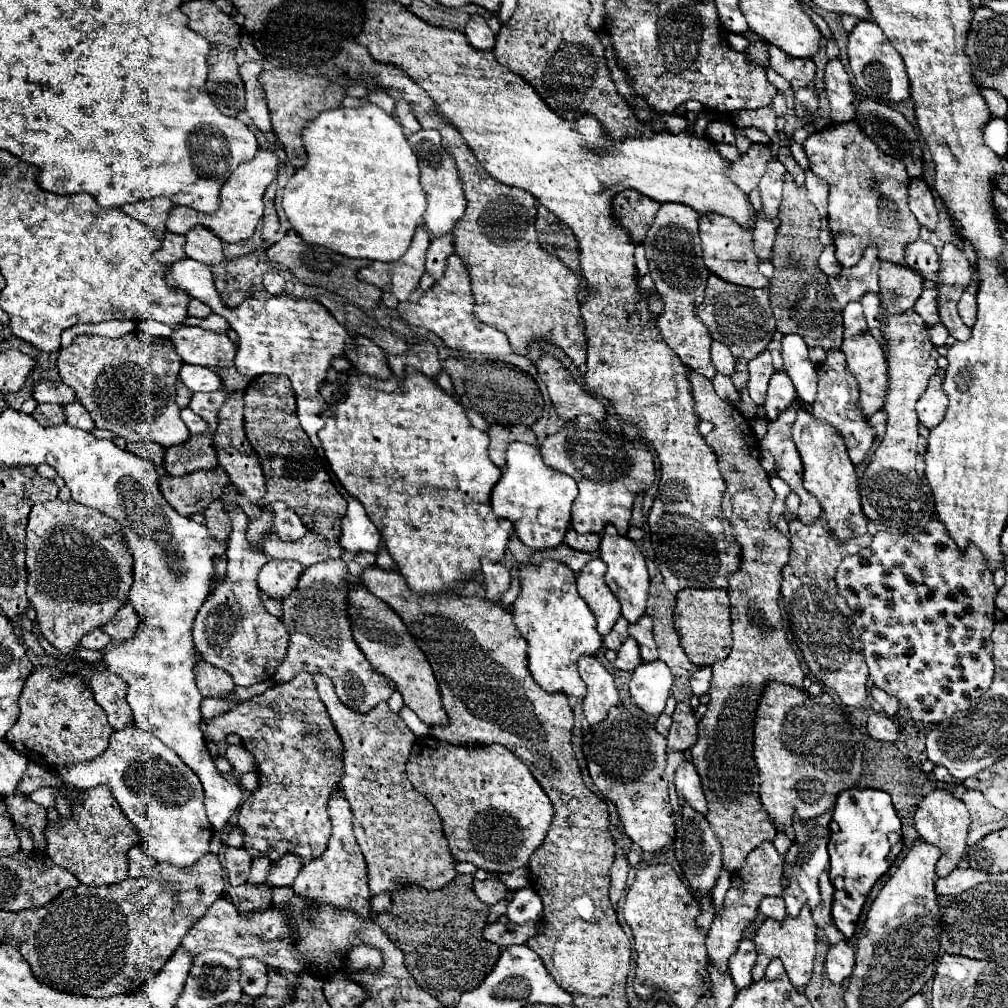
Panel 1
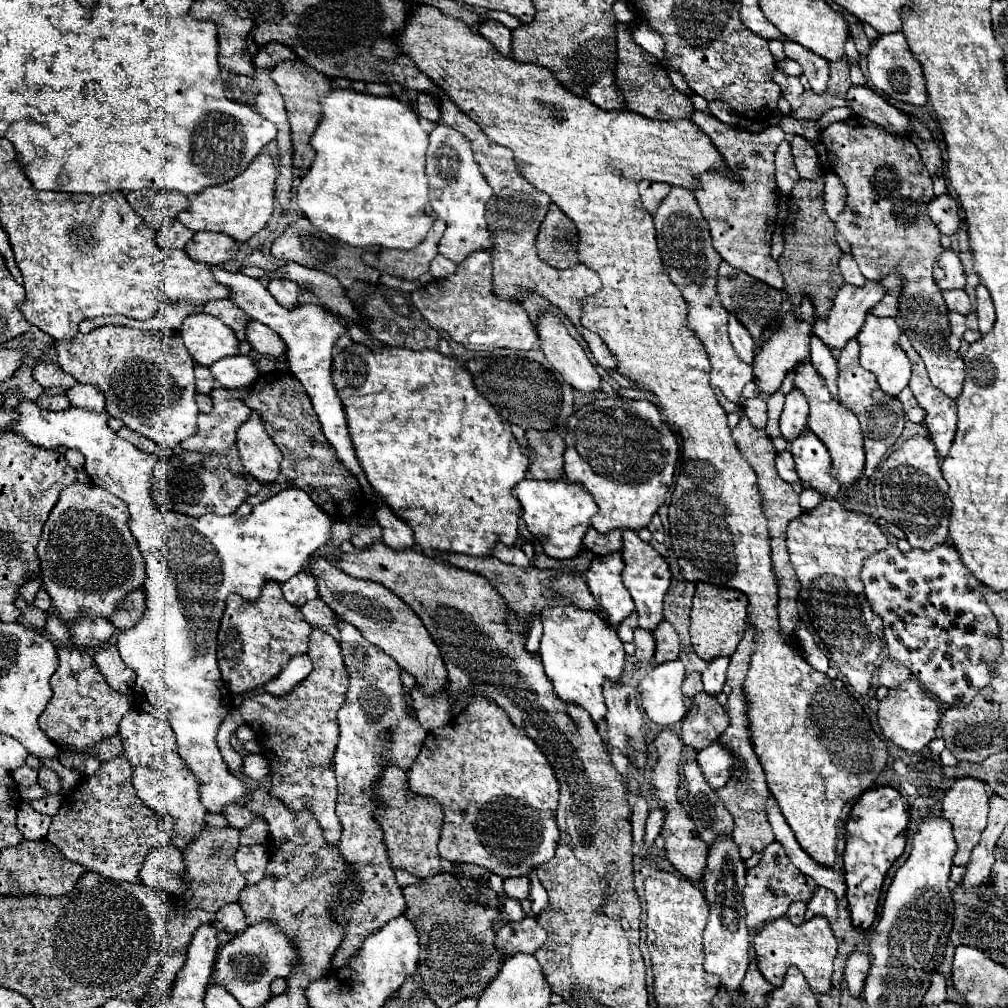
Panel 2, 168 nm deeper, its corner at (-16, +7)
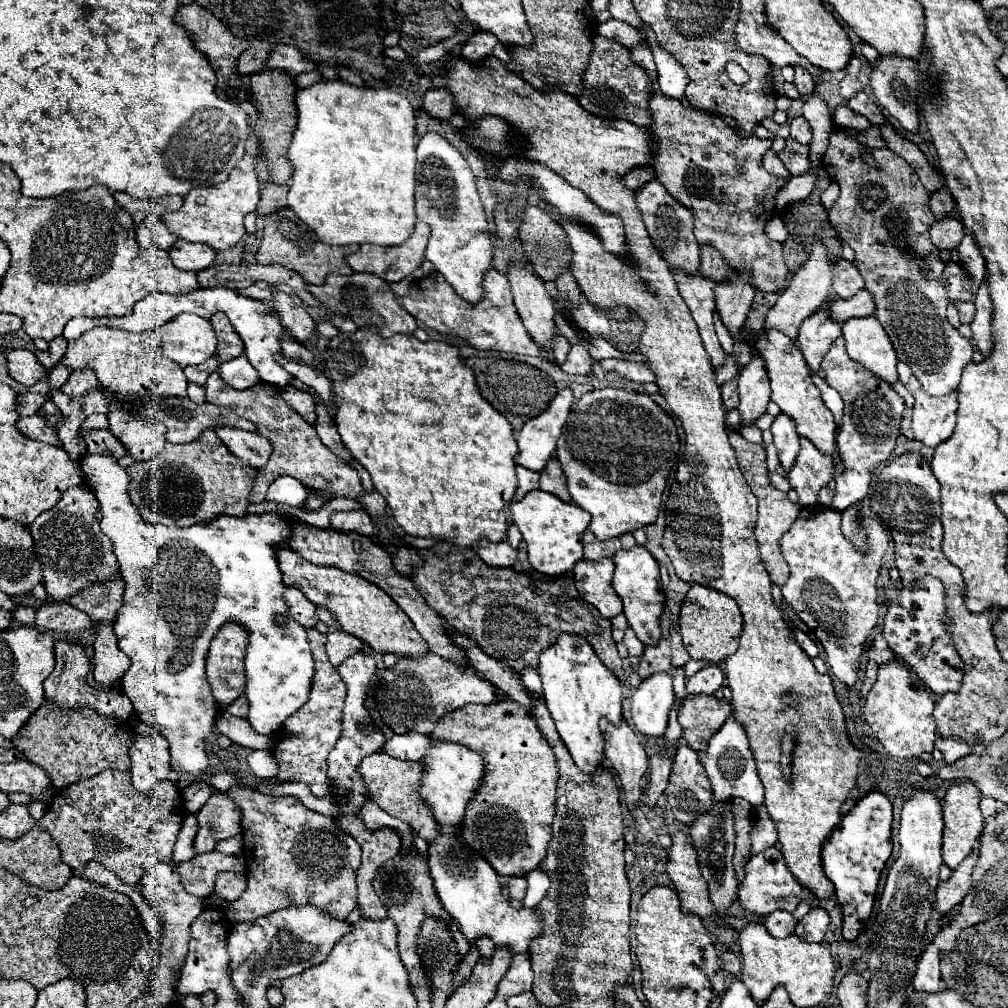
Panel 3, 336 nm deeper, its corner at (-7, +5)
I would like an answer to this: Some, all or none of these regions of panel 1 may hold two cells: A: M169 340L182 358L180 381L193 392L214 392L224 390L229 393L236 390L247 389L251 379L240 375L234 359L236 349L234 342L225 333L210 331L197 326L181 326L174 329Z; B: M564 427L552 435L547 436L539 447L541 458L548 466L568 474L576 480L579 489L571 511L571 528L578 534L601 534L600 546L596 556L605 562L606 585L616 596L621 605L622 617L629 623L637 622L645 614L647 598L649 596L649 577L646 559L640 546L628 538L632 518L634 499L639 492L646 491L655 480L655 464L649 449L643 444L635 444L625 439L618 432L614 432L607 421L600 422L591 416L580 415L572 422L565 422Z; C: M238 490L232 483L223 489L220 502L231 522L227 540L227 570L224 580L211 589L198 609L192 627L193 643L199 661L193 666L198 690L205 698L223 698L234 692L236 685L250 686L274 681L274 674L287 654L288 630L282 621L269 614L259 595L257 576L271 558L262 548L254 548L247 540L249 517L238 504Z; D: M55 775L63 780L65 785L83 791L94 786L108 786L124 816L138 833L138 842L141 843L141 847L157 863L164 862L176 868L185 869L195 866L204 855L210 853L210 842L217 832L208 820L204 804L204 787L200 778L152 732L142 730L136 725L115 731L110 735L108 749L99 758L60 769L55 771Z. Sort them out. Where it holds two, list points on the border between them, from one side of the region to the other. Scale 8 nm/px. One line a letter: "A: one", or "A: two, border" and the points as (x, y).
A: two, border (183, 363), (193, 363), (209, 367), (221, 380), (221, 388)
B: two, border (601, 533), (603, 528), (608, 523), (611, 523), (619, 533), (626, 535)
C: two, border (199, 659), (202, 658), (210, 664), (223, 669), (231, 675), (237, 684)
D: one

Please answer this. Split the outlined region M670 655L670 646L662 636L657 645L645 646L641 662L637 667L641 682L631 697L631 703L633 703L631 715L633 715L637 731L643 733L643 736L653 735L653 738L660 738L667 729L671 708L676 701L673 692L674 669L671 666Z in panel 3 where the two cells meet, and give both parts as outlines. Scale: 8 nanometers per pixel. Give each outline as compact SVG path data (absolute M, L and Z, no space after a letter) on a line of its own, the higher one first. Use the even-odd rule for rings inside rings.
M663 636L659 638L657 645L645 646L641 662L637 667L640 679L643 680L658 672L673 673L670 655L670 646Z
M658 672L641 680L631 697L631 715L635 727L643 736L660 738L668 726L676 696L673 692L673 673Z

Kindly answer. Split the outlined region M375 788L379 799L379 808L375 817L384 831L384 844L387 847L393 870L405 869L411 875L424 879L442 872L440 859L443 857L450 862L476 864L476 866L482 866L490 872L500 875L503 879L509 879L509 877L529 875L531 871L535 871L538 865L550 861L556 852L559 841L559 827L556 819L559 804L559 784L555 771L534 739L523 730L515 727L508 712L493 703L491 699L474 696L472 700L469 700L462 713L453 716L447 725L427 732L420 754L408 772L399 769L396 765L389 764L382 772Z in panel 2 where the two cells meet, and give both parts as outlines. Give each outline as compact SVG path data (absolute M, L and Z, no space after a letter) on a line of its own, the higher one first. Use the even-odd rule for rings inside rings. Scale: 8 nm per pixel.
M474 696L472 700L469 700L462 713L453 716L453 719L447 725L427 732L420 754L406 773L406 779L410 792L414 793L414 795L436 799L443 807L444 819L437 846L440 858L443 857L450 862L460 864L476 864L476 866L482 866L490 870L490 872L500 875L503 879L509 879L509 877L527 876L531 871L535 871L538 865L547 863L554 857L559 841L559 827L556 819L559 804L559 784L555 771L534 739L523 730L515 727L510 720L508 712L504 711L504 708L499 707L496 703L493 703L491 699Z
M389 764L375 785L379 808L375 817L384 831L384 844L387 847L393 870L405 869L411 875L424 879L442 872L438 840L440 840L444 810L433 798L414 795L407 787L407 771Z

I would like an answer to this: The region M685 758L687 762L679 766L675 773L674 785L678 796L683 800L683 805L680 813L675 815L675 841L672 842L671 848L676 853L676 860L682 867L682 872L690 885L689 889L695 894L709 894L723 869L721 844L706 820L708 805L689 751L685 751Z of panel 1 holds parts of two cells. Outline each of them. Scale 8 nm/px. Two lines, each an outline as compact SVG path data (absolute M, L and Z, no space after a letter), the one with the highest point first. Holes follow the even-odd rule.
M685 751L686 763L676 770L674 785L678 796L683 802L690 805L693 810L706 817L708 815L708 805L698 772L691 761L691 754Z
M685 802L681 807L680 813L675 815L675 841L671 848L676 853L676 860L682 867L689 889L695 894L709 894L723 869L721 844L705 816Z

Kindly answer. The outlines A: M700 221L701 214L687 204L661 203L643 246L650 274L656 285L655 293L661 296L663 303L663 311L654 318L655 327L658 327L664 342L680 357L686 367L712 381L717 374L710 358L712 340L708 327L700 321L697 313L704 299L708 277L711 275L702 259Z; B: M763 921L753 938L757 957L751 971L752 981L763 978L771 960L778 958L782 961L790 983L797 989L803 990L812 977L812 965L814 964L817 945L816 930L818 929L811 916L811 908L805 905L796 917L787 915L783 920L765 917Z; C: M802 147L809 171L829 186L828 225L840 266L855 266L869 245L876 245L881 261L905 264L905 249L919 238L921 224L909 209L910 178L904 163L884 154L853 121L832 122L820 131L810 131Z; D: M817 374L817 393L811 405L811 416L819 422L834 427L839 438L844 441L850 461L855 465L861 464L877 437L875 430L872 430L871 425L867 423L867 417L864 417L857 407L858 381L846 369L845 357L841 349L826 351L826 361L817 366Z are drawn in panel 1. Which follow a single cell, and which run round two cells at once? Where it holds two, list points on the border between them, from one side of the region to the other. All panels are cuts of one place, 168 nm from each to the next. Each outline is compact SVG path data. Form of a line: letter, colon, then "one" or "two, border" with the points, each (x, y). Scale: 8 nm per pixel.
A: one
B: one
C: one
D: one

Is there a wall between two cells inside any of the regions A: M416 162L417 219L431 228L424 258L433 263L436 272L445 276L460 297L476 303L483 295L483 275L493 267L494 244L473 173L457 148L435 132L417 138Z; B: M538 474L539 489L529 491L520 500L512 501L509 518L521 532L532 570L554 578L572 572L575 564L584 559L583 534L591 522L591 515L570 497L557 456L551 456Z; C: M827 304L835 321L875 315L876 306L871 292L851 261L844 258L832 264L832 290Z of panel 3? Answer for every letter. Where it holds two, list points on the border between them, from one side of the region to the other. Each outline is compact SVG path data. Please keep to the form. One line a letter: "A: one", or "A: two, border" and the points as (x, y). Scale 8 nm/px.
A: one
B: two, border (539, 489), (552, 492), (563, 500), (572, 502)
C: two, border (864, 288), (861, 288), (849, 298), (832, 296)

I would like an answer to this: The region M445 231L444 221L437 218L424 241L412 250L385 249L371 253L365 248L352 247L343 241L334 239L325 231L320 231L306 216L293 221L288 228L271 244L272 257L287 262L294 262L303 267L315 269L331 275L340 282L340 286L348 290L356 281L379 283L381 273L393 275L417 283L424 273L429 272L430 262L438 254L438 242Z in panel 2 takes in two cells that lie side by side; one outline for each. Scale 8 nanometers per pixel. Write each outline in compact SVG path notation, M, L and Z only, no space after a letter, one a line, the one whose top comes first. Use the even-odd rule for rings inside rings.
M306 216L290 223L288 228L271 245L272 257L327 273L337 279L345 290L348 290L356 281L379 283L381 272L362 261L362 255L367 249L352 247L352 245L334 239L325 231L320 231Z
M437 218L424 241L412 250L385 249L371 253L366 250L362 261L378 272L393 275L417 283L424 273L429 272L430 262L438 254L438 242L445 231L444 221Z

